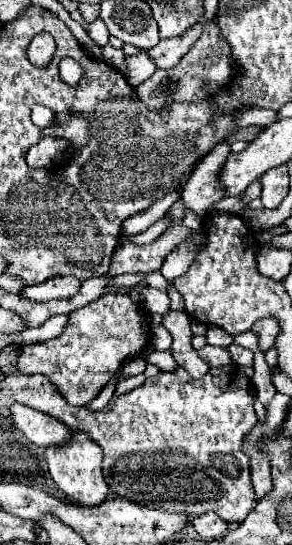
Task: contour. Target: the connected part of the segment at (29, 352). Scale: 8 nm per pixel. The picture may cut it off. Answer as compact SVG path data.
M115 292L107 302L107 322L67 324L59 338L43 342L41 346L23 346L17 368L23 374L45 374L69 404L85 406L127 360L147 350L151 340L149 330L151 326L145 320L143 306L133 302L129 294Z

